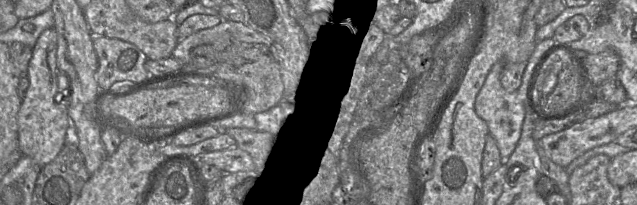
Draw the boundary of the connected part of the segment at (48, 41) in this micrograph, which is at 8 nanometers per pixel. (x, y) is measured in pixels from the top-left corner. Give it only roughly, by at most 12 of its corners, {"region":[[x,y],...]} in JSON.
{"region":[[57,32],[32,48],[17,115],[19,149],[41,168],[65,145]]}

